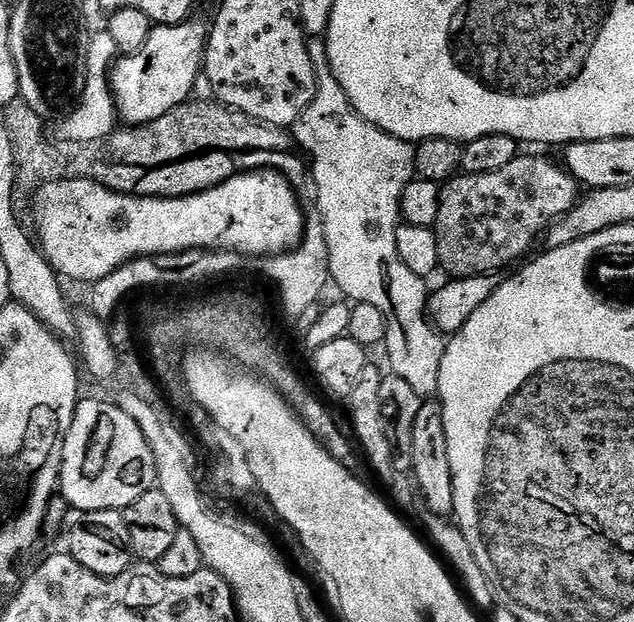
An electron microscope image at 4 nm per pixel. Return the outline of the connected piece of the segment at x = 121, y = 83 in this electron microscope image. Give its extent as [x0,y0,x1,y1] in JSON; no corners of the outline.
[110,24,209,125]

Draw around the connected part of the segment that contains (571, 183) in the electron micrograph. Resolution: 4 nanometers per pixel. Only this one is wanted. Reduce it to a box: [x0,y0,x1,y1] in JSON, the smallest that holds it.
[434,154,582,278]

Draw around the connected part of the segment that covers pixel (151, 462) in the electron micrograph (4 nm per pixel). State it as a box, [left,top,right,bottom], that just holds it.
[58,399,157,514]

